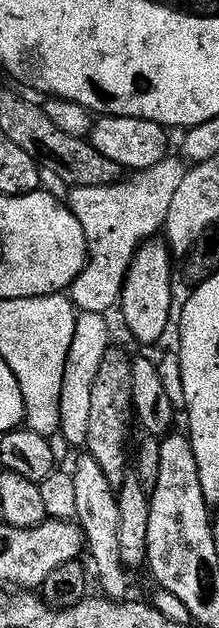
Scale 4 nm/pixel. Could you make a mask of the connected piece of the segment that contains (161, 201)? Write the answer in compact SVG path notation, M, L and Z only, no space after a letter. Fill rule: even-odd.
M169 158L158 162L158 166L147 168L145 172L137 172L121 179L119 184L110 186L86 186L85 188L73 188L67 194L67 207L78 218L88 243L88 260L84 263L82 274L72 283L70 299L80 312L89 312L104 316L108 311L115 309L122 298L124 283L128 277L128 267L132 265L132 259L136 251L153 239L155 232L159 233L164 227L166 218L170 214L170 206L174 203L174 193L182 186L182 178L186 178L188 168L183 159Z

